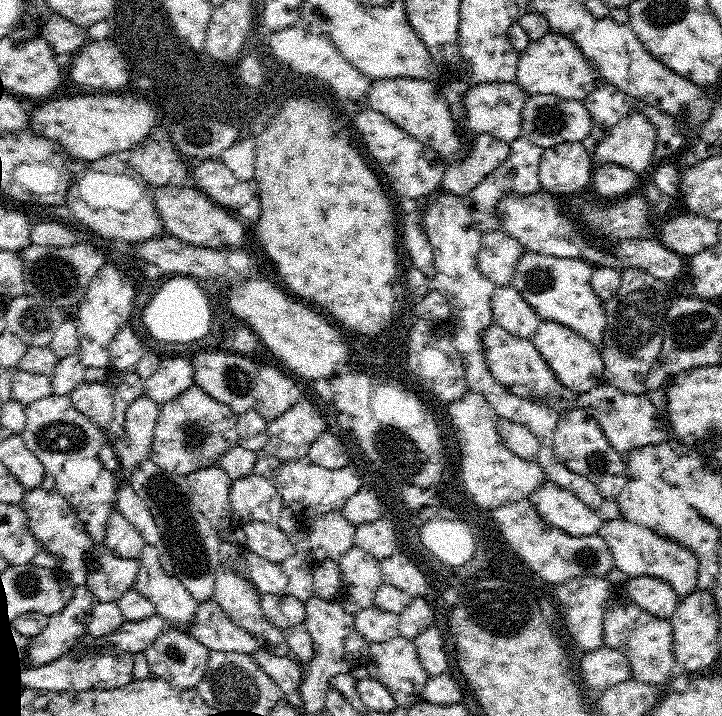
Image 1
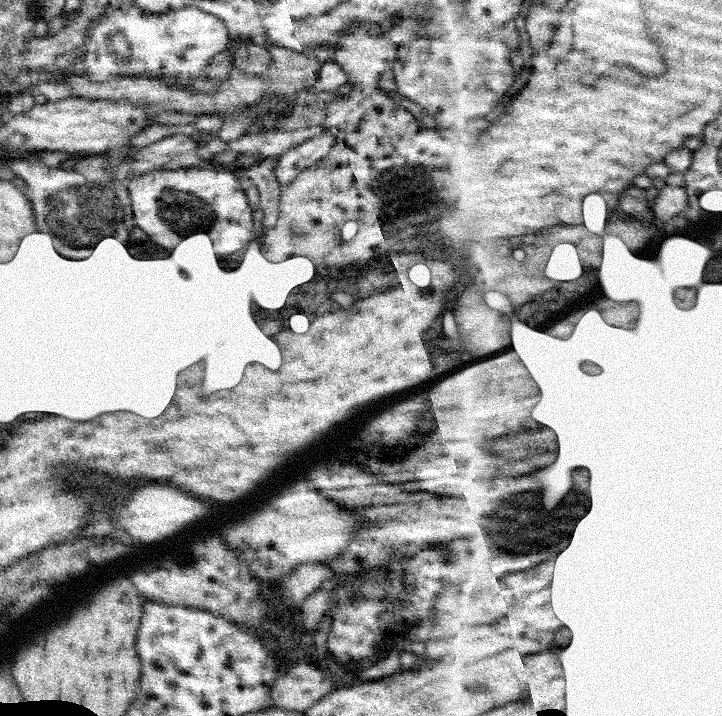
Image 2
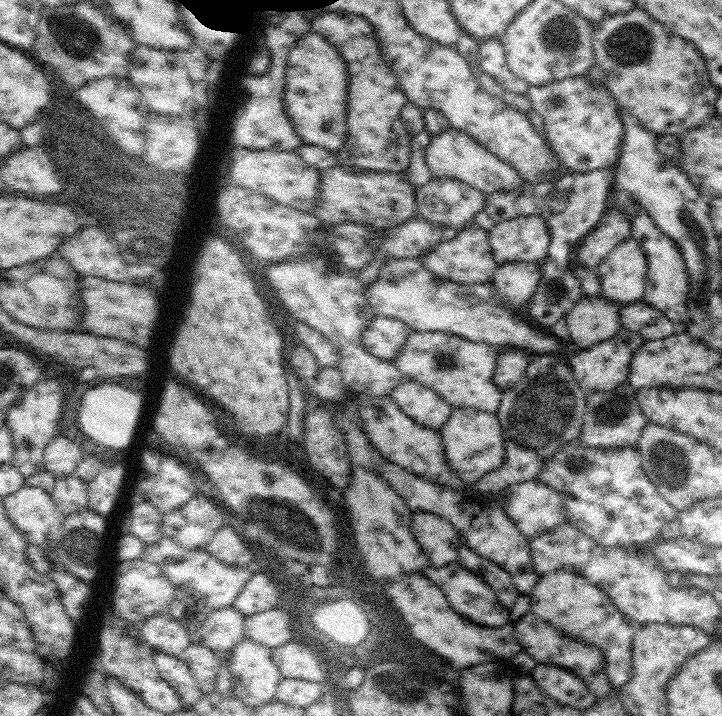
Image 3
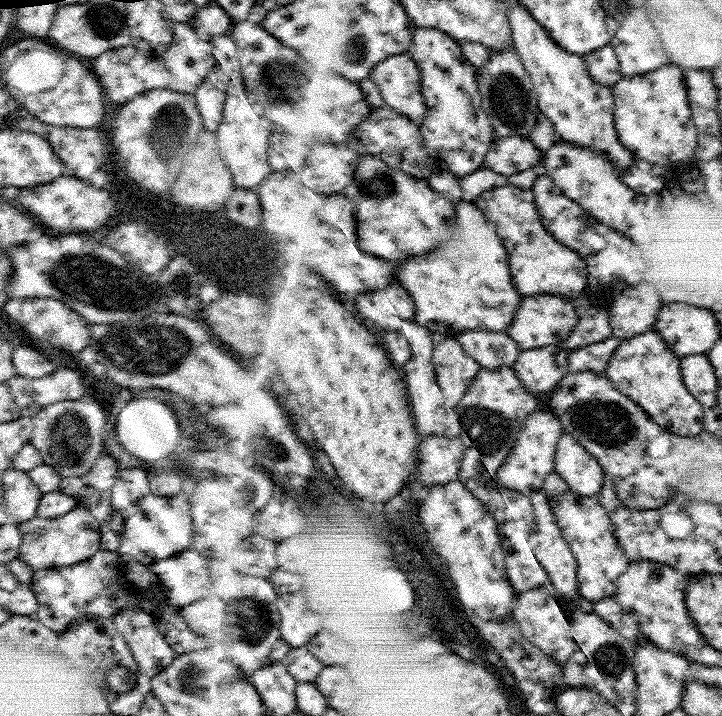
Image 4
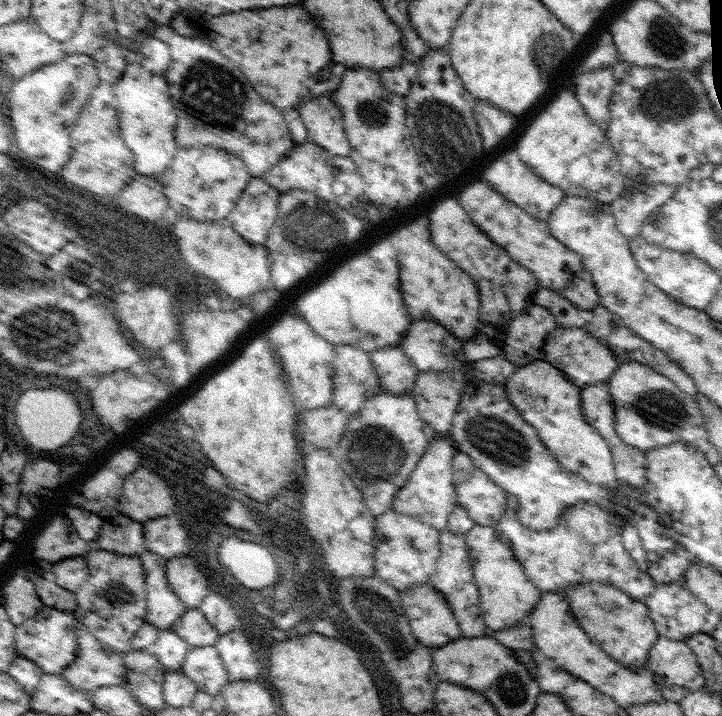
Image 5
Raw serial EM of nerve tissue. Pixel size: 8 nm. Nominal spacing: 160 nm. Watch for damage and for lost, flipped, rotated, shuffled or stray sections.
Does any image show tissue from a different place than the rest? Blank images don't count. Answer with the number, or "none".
2

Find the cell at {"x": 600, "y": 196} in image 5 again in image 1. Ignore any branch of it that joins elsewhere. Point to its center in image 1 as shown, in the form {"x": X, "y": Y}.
{"x": 676, "y": 25}

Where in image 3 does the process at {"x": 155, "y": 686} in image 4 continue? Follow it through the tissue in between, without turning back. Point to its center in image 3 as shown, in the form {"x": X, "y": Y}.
{"x": 124, "y": 655}

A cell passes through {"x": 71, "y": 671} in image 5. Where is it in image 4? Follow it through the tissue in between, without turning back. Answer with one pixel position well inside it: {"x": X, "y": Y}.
{"x": 241, "y": 703}

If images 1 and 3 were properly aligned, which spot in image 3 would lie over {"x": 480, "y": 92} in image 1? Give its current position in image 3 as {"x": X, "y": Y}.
{"x": 374, "y": 174}

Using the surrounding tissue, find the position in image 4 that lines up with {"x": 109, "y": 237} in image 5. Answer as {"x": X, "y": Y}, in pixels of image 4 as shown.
{"x": 204, "y": 257}

